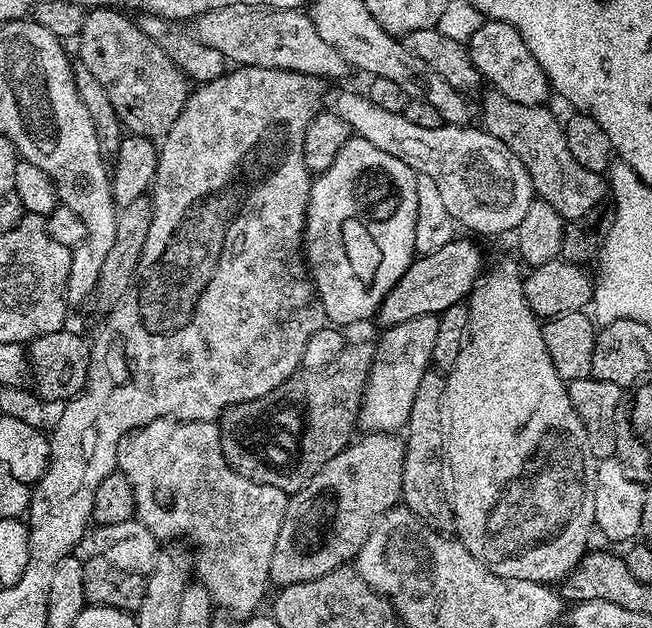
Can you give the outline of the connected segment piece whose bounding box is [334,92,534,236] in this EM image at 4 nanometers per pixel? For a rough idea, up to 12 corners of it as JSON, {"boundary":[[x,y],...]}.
{"boundary":[[367,95],[334,111],[432,179],[461,229],[511,233],[530,174],[483,127],[422,129]]}

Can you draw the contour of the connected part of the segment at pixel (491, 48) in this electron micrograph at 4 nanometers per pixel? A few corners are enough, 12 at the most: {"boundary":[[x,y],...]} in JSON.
{"boundary":[[485,19],[466,41],[481,77],[539,108],[550,85],[522,34]]}

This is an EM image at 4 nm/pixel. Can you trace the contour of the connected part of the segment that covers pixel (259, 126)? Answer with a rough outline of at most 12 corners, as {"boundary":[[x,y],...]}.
{"boundary":[[236,66],[158,148],[136,280],[36,508],[219,421],[326,324],[317,77]]}

